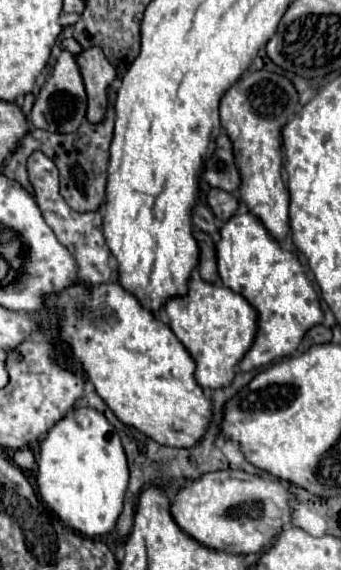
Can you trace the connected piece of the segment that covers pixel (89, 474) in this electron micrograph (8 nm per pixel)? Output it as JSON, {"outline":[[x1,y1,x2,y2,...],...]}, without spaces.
{"outline":[[79,407,59,419,47,433,37,457,37,489,57,517,87,537,115,527,129,481,127,457,115,427,95,409]]}

